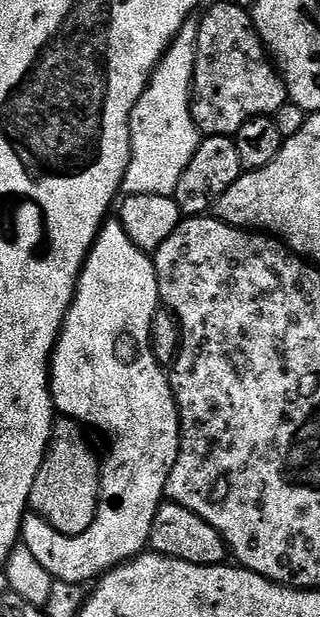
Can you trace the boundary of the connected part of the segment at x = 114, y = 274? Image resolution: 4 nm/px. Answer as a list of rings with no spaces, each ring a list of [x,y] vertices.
[[[106,220],[81,268],[81,276],[77,278],[73,302],[65,316],[49,367],[49,396],[54,410],[62,418],[109,436],[109,454],[106,457],[104,454],[101,461],[101,502],[95,523],[91,523],[83,535],[62,540],[62,545],[57,545],[58,533],[41,517],[29,515],[21,522],[20,540],[54,582],[84,586],[85,581],[96,582],[110,569],[146,552],[151,523],[155,523],[155,515],[163,504],[169,467],[179,445],[179,418],[171,381],[166,370],[165,373],[161,370],[164,369],[162,362],[157,360],[151,344],[153,319],[158,313],[157,276],[152,260],[130,243],[120,220]]]

